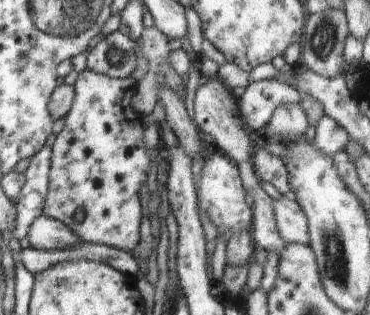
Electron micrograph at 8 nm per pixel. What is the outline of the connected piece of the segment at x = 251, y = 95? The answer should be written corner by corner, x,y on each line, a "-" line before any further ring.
275,79
249,83
244,95
238,98
242,120
249,131
264,129
278,107
298,105
299,91

